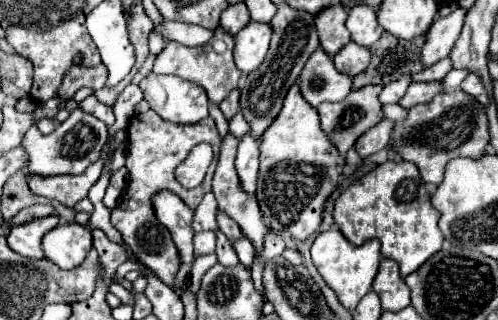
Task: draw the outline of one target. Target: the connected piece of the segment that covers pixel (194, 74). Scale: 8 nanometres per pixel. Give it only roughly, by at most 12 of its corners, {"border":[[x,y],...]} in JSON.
{"border":[[233,36],[205,48],[167,42],[153,74],[201,84],[213,104],[237,88]]}

